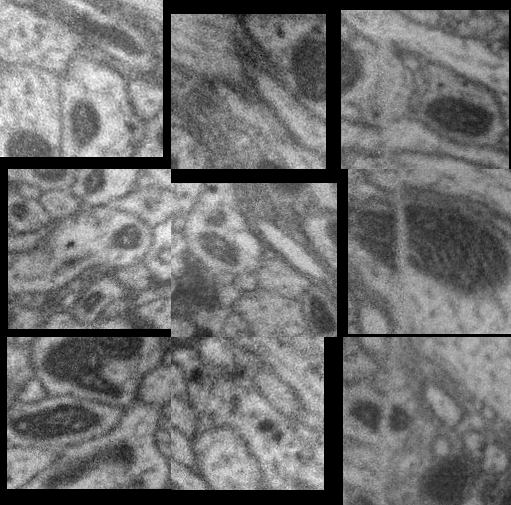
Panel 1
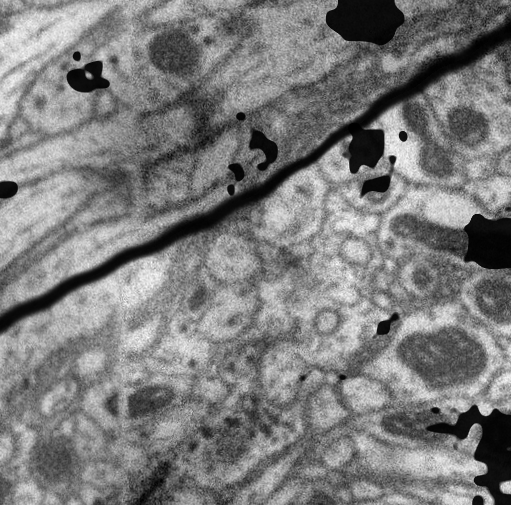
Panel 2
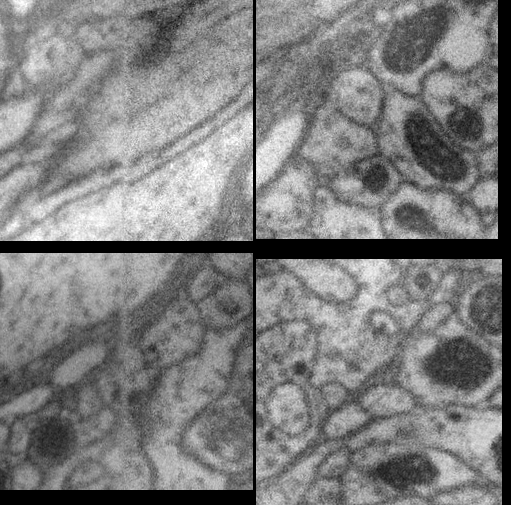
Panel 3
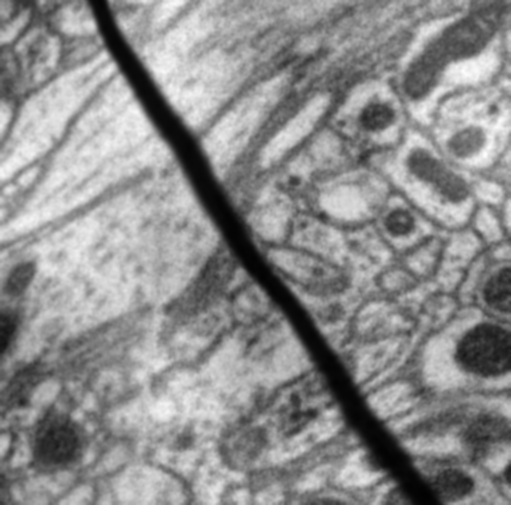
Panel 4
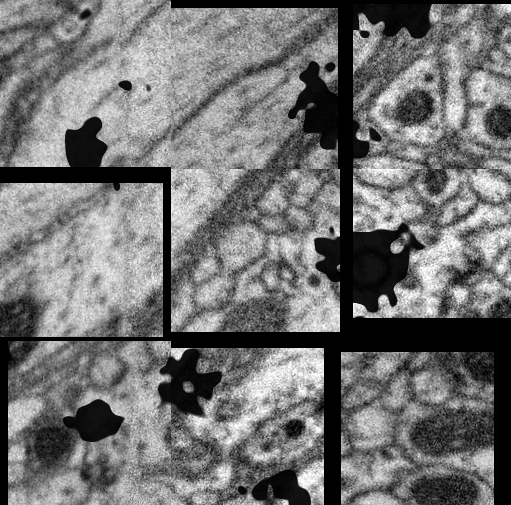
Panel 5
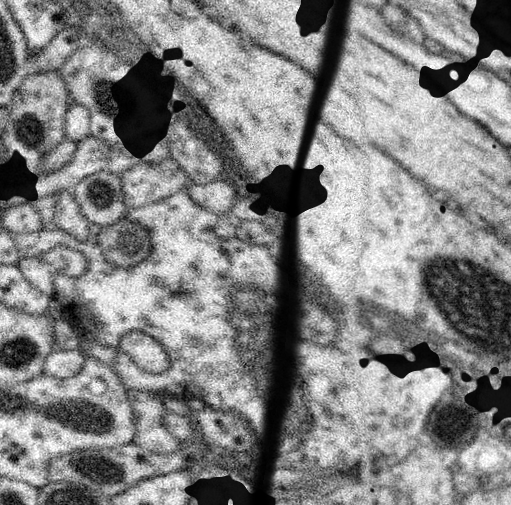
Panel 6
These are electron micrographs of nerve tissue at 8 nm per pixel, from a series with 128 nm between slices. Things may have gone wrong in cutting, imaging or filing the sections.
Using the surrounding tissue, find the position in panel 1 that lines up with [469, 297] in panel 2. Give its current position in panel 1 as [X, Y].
[48, 310]

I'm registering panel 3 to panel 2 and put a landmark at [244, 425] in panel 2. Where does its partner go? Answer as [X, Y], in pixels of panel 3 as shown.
[247, 420]

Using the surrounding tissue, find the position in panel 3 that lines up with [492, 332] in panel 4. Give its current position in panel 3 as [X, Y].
[475, 341]

